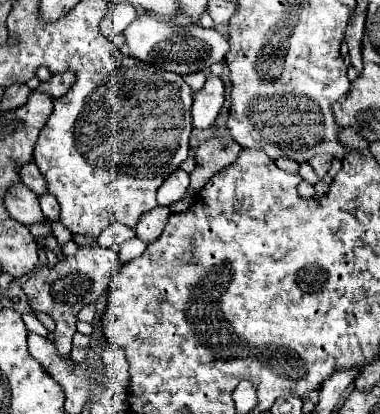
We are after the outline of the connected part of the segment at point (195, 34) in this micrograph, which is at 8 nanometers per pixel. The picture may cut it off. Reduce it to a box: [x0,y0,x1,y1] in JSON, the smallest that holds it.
[126,16,228,76]

